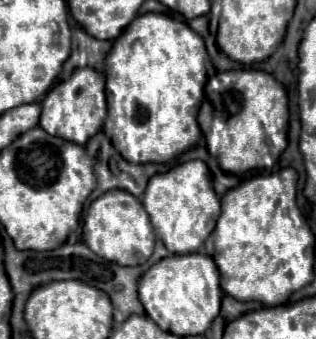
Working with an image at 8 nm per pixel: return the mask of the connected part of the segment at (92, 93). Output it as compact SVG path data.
M92 67L74 69L66 81L60 81L52 87L42 101L40 127L50 135L60 139L84 145L94 133L100 131L106 117L106 93L104 93L104 77L98 75Z

